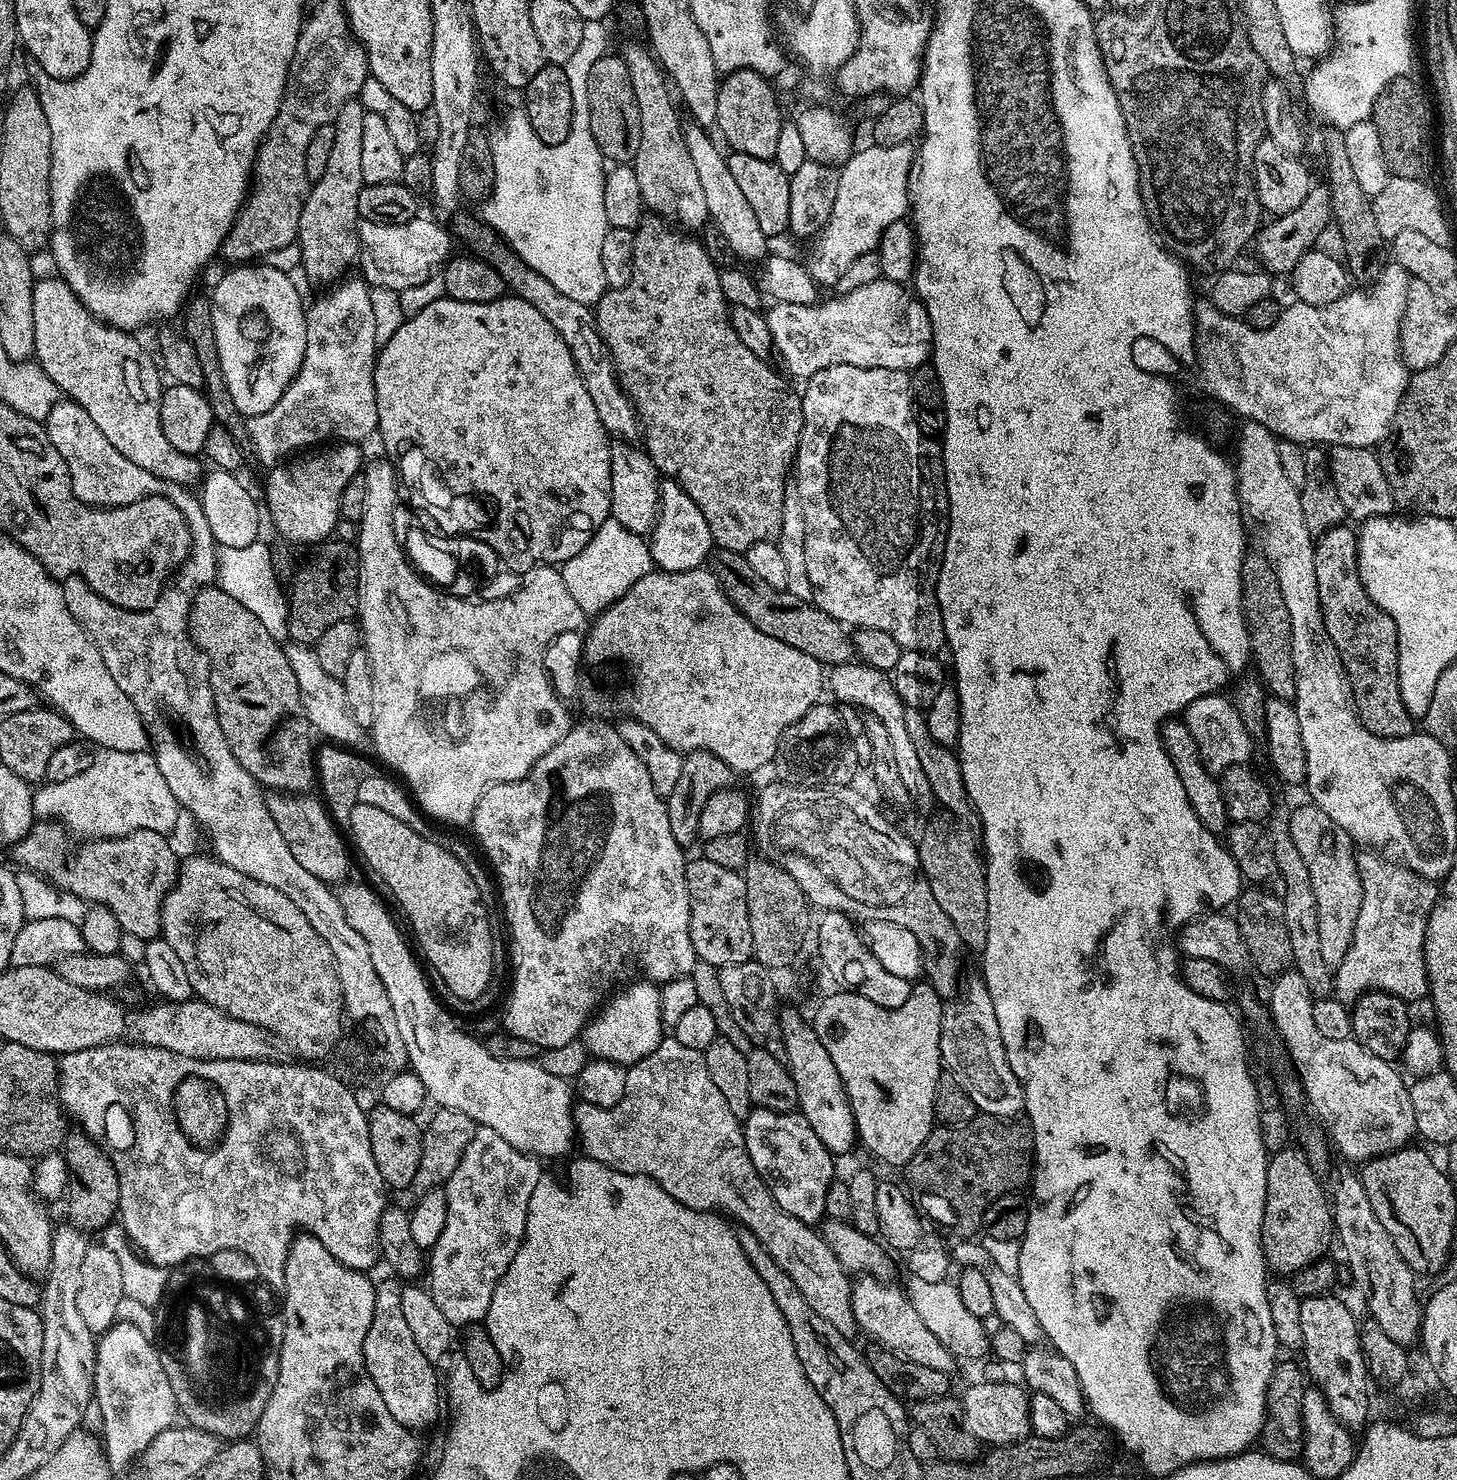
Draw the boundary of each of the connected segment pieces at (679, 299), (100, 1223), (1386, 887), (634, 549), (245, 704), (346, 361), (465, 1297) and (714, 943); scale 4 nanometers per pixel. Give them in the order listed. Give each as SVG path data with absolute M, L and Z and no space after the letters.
M649 215L641 220L634 229L634 254L632 255L632 277L626 286L608 288L599 302L594 305L596 325L604 338L604 344L610 350L612 361L616 367L616 376L624 388L625 394L636 406L636 414L640 418L642 429L642 444L648 457L654 462L656 469L667 479L672 480L702 510L702 518L706 518L706 526L710 526L712 543L717 549L725 548L731 552L747 553L750 546L771 541L780 535L782 530L782 506L784 505L784 489L780 480L780 460L796 459L796 451L800 445L800 435L804 419L802 418L801 393L796 392L787 384L789 381L783 375L779 376L767 363L738 338L732 325L730 305L722 294L720 268L712 261L712 256L696 240L691 240L687 231L673 226L669 221L655 215Z
M65 1135L62 1155L68 1167L68 1216L75 1228L85 1234L99 1233L101 1229L113 1223L120 1207L120 1173L117 1165L100 1148L95 1148L87 1135Z
M1360 850L1356 854L1356 872L1362 882L1362 906L1358 910L1358 922L1354 922L1354 938L1346 958L1334 968L1334 996L1349 1006L1356 1003L1365 992L1423 992L1428 996L1428 975L1424 961L1426 926L1436 905L1438 884L1410 870L1399 859L1380 850Z
M612 526L595 532L590 543L560 568L566 590L570 590L574 602L582 606L588 618L595 618L606 611L615 600L626 594L626 590L630 590L630 586L634 586L634 582L638 582L638 578L653 571L651 547L632 532Z
M219 586L202 588L193 595L188 611L188 635L208 659L218 726L222 726L222 734L226 734L226 742L234 758L238 758L241 766L265 789L285 794L307 793L311 789L308 787L317 783L318 769L314 748L312 752L308 745L310 725L302 706L298 678L294 678L294 670L290 670L281 641L270 638L266 626L262 626L262 622L258 622L258 618L254 618L242 602L234 602L234 598L230 598L230 594L223 592Z
M341 279L325 296L307 305L306 354L298 374L270 410L247 417L250 448L267 466L279 465L285 458L311 449L311 444L361 442L377 431L374 366L378 345L370 306L372 288L363 279L348 279Z
M477 1127L474 1138L470 1138L462 1154L462 1162L458 1162L458 1170L454 1170L447 1184L443 1185L446 1230L442 1230L438 1242L434 1242L426 1256L426 1287L448 1324L479 1325L490 1310L496 1284L502 1274L506 1274L510 1262L514 1262L514 1254L518 1254L520 1243L524 1240L530 1198L542 1175L540 1164L537 1157L518 1151L506 1142L506 1138L502 1138L502 1134L494 1134L494 1130L489 1128Z
M703 858L689 859L686 863L686 886L690 894L690 942L697 957L718 969L753 959L743 875Z

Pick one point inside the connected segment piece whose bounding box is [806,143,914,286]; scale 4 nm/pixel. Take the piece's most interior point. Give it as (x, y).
(874, 185)

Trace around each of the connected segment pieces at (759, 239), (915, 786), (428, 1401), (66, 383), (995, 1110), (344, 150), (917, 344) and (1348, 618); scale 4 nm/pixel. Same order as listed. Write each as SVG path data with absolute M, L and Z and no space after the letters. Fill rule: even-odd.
M692 122L684 128L684 141L690 150L690 158L694 158L694 167L698 170L698 178L702 181L702 191L706 197L708 207L708 219L720 231L720 236L732 247L736 256L744 260L763 261L769 255L769 237L762 234L758 221L754 215L754 209L750 202L742 194L738 182L730 174L725 153L720 153L721 145L711 140L709 133L699 124ZM720 147L720 148L719 148Z
M849 662L847 664L831 665L826 676L826 688L837 696L840 704L850 704L861 713L878 718L882 726L890 734L890 742L894 749L894 762L898 766L898 775L902 778L902 786L906 786L911 807L920 812L932 814L937 811L938 805L934 790L930 790L930 782L922 770L922 761L918 759L918 750L914 750L914 742L910 742L910 734L906 730L905 706L900 701L900 695L892 685L889 673L879 672L863 662Z
M391 1279L376 1284L374 1318L370 1318L370 1330L366 1330L364 1339L364 1365L392 1417L404 1428L421 1430L435 1422L440 1404L442 1408L442 1388L436 1385L433 1361L418 1350L410 1335L410 1325L402 1314L401 1281Z
M53 278L53 280L37 279L33 286L34 300L34 360L40 365L40 369L45 372L54 382L54 386L60 388L61 393L67 399L74 401L78 406L82 406L82 410L86 410L86 414L90 414L90 419L94 422L94 426L98 426L98 430L102 430L106 442L110 442L110 446L114 446L114 450L118 450L118 454L122 454L126 458L130 458L130 462L134 462L134 466L142 466L142 470L150 470L150 474L154 474L158 478L162 478L166 482L174 482L183 486L192 486L192 483L199 481L202 476L200 472L200 460L195 456L187 456L178 450L174 450L174 446L170 446L170 442L166 442L166 438L162 434L162 422L160 421L160 394L162 391L162 372L158 367L157 361L135 340L131 331L115 328L109 324L103 324L98 318L94 318L82 306L82 302L74 294L74 290L70 290L70 286L64 280Z
M983 979L968 980L965 984L963 981L962 991L945 1003L940 1059L943 1067L951 1072L958 1086L962 1086L966 1094L970 1094L974 1106L983 1115L1016 1118L1024 1112L1024 1088L1020 1084L1020 1079L1014 1074L1014 1070L1010 1070L1010 1062L1002 1046L1002 1034L998 1034L998 1018L994 1018L994 1006L990 1002L990 994L984 986Z
M359 99L346 102L332 121L334 146L330 146L330 158L326 171L308 189L308 197L302 206L300 234L300 268L316 284L332 286L345 275L348 267L357 263L360 254L360 229L358 221L358 194L364 189L362 178L362 118L365 107Z
M881 278L874 282L866 282L866 286L858 286L858 290L833 295L833 300L824 298L815 304L795 300L785 304L773 303L771 305L773 308L767 309L766 312L771 347L780 355L781 362L788 367L789 377L807 378L818 374L818 370L839 364L911 373L912 369L929 363L932 355L932 323L919 300L909 299L908 304L904 290L906 290L904 284L896 284L893 280Z
M1337 526L1319 533L1315 546L1314 574L1318 578L1318 602L1326 634L1336 643L1348 673L1360 721L1379 736L1409 736L1414 730L1414 719L1403 705L1399 689L1398 630L1390 614L1380 609L1363 588L1356 561L1357 533L1348 526Z

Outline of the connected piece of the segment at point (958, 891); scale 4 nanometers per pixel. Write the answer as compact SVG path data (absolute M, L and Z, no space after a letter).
M936 814L929 820L932 821L925 826L920 840L918 836L920 865L924 876L930 882L930 890L934 890L938 906L942 906L942 910L946 910L946 918L954 922L954 930L958 930L961 945L965 949L973 948L976 954L983 953L986 946L988 907L984 861L977 833L973 829L972 833L964 825L967 823L963 819L951 814Z

